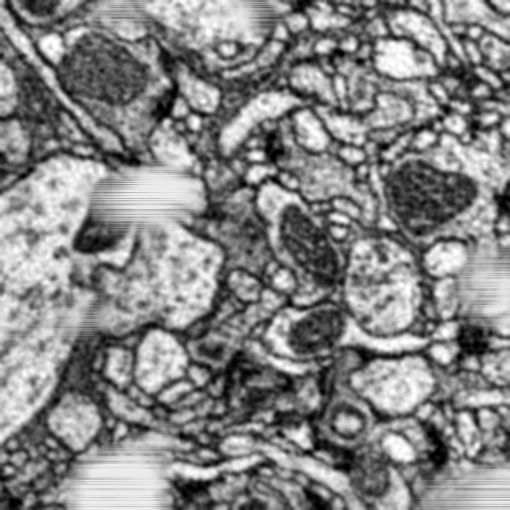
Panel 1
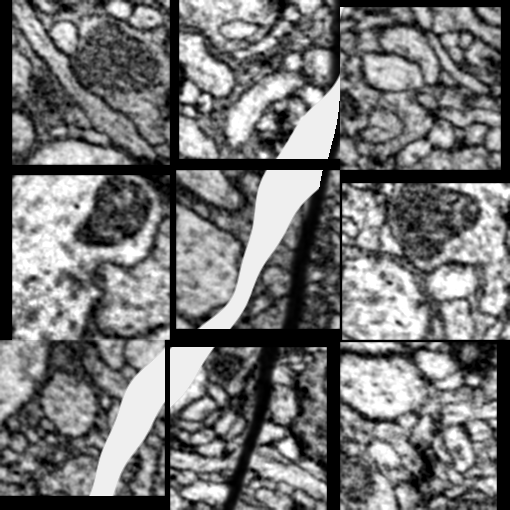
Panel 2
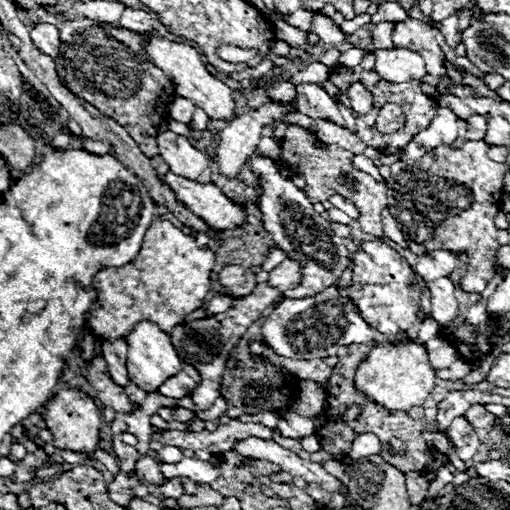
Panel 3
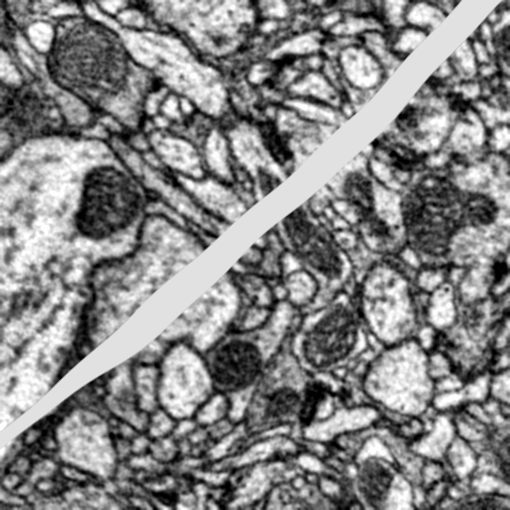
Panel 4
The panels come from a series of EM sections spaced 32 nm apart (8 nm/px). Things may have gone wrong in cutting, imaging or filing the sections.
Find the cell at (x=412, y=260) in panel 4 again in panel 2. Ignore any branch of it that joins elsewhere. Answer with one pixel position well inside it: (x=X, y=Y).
(x=391, y=245)

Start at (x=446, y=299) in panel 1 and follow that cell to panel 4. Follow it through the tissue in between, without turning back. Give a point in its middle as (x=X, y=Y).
(x=441, y=311)

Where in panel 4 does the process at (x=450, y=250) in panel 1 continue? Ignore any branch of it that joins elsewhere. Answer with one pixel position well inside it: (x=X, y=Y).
(x=428, y=280)

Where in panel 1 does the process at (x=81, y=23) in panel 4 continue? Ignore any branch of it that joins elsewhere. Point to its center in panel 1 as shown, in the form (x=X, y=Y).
(x=123, y=84)

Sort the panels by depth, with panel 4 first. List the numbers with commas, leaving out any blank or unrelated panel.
4, 3, 2, 1

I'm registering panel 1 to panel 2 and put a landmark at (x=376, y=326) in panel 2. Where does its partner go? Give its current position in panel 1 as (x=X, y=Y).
(x=382, y=311)

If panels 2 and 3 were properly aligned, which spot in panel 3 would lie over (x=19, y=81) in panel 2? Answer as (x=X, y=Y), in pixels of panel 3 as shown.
(x=7, y=86)

